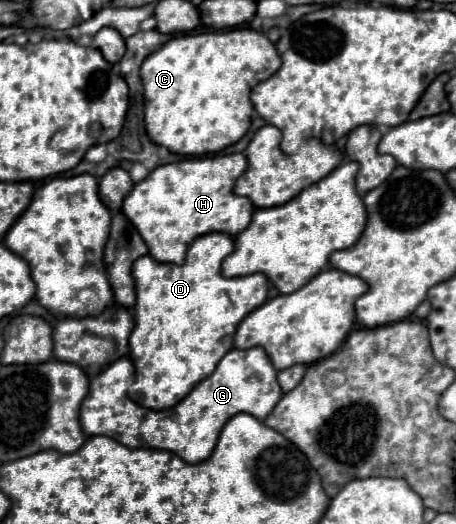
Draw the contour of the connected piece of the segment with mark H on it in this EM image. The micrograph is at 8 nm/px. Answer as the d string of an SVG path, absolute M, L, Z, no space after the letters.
M243 154L189 158L177 164L157 166L125 196L121 212L137 228L149 248L149 254L157 262L183 264L185 252L197 236L209 232L237 236L247 228L253 216L253 204L233 194L233 184L245 168L247 160Z

